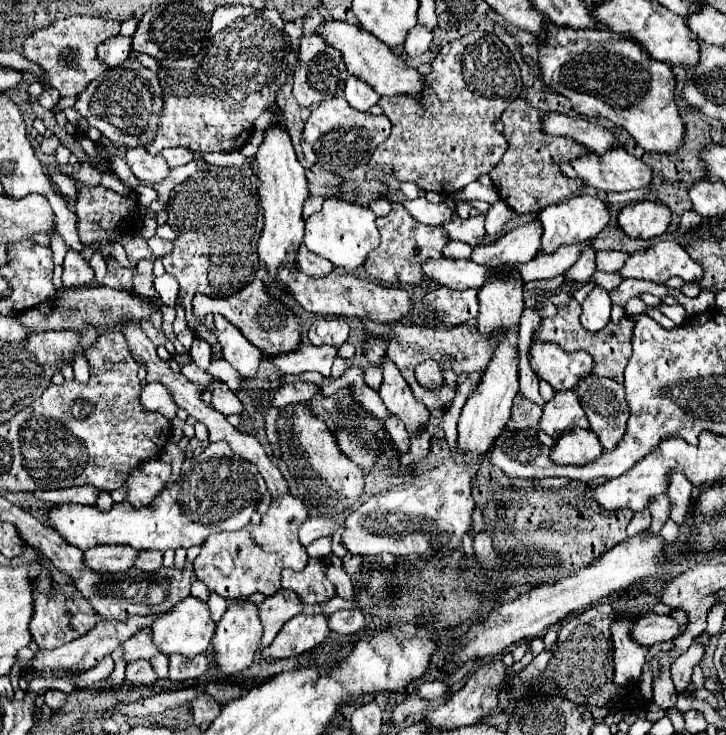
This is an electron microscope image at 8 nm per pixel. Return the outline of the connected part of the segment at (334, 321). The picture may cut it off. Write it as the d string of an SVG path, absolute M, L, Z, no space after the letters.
M320 317L308 331L308 341L314 345L342 345L348 339L350 327L342 317Z

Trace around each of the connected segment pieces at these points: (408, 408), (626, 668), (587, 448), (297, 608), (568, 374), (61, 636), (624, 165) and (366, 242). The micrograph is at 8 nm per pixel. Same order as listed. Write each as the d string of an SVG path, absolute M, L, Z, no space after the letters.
M390 359L382 361L382 371L384 379L380 387L380 397L386 409L404 421L410 435L416 435L422 427L428 425L430 413L422 403L414 399L410 385L404 381L400 369Z
M620 617L612 623L612 641L614 641L614 683L628 685L636 683L642 675L646 663L648 647L638 647L630 639L630 623L636 617Z
M570 429L556 441L550 459L562 465L584 465L598 459L598 455L602 453L604 447L598 443L594 431Z
M280 589L276 595L266 597L260 605L260 619L264 625L264 637L262 637L262 647L270 645L276 635L280 633L280 629L286 625L288 619L292 619L294 615L304 611L304 605L300 601L300 597L290 591L290 589Z
M534 339L528 351L532 371L556 391L574 389L578 379L592 371L592 357L586 351L562 351L556 343Z
M48 567L52 579L54 579L54 587L56 587L56 593L52 597L46 597L46 595L34 595L34 617L32 617L32 623L30 623L30 633L32 633L32 639L34 643L40 647L40 649L56 649L56 647L62 647L82 635L86 635L90 629L96 627L98 623L98 615L96 611L92 609L92 605L76 591L72 579L68 577L66 571L60 571L56 567Z
M614 147L614 149L606 151L604 155L598 155L598 153L580 155L578 159L574 159L570 163L562 163L562 173L568 177L580 177L584 181L584 185L590 185L604 193L646 189L646 187L650 187L650 179L652 179L650 167L646 167L646 163L642 163L638 157L630 155L622 147Z
M326 197L324 207L306 219L304 245L312 253L328 259L334 267L352 271L364 265L366 255L380 245L380 235L374 225L374 219L376 215L370 211L370 207L350 203L340 197Z

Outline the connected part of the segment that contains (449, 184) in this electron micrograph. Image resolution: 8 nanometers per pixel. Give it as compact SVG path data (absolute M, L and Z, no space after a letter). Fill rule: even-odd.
M472 31L462 39L450 41L434 57L432 71L424 77L424 89L420 95L382 97L378 101L378 107L392 123L392 133L376 147L372 155L376 167L368 169L366 177L386 183L390 191L398 191L404 181L416 183L422 191L436 191L440 195L450 195L464 189L482 173L488 173L502 159L508 143L503 134L494 131L492 121L502 115L508 103L520 95L520 91L520 67L512 59L508 47L496 35L486 31ZM384 167L392 167L392 173L384 173Z

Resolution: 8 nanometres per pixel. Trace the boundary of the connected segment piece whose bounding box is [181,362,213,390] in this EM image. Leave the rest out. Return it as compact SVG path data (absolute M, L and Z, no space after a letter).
M195 363L187 364L181 366L181 372L185 375L191 382L201 389L205 389L213 380L207 371L200 369Z

